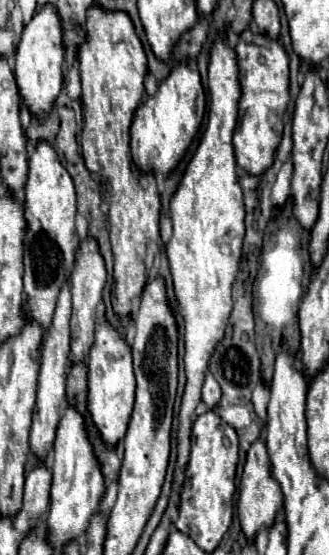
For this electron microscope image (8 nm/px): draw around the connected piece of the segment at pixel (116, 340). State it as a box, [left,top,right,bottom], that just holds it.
[85,321,135,445]

